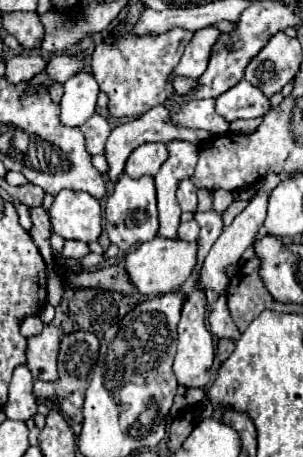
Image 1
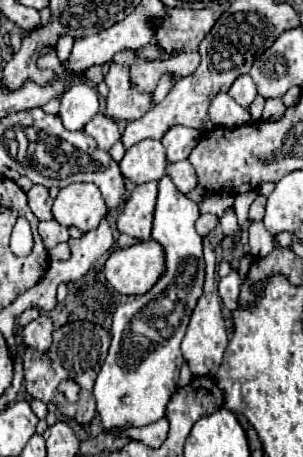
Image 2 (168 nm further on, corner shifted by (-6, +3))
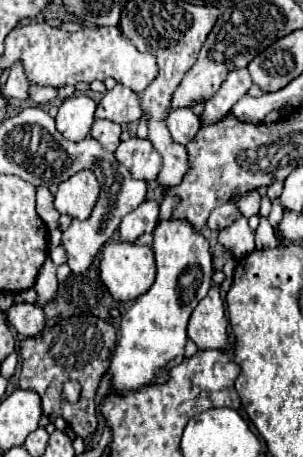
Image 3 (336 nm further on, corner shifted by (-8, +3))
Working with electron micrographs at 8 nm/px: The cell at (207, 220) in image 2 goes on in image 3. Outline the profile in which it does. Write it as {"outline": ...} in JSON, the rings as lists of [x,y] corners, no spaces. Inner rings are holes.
{"outline":[[[226,202],[226,204],[222,204],[222,206],[218,206],[218,208],[212,210],[212,214],[208,218],[208,228],[210,230],[222,230],[222,228],[230,226],[240,216],[242,214],[238,212],[238,208],[232,202]]]}

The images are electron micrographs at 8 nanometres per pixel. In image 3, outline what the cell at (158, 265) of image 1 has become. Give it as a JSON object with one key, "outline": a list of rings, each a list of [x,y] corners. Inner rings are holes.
{"outline":[[[108,242],[100,260],[100,278],[106,284],[108,292],[120,302],[128,302],[142,296],[154,284],[156,278],[156,260],[152,248],[130,242]]]}

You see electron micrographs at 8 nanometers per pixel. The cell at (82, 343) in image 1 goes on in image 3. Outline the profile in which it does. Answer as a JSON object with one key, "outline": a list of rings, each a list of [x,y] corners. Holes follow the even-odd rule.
{"outline":[[[72,316],[68,320],[60,320],[56,326],[44,330],[36,338],[28,338],[20,342],[22,356],[22,374],[20,388],[34,390],[42,398],[42,410],[46,416],[56,414],[62,416],[76,436],[86,438],[98,426],[96,416],[96,390],[102,376],[108,370],[110,356],[116,346],[116,330],[108,322],[96,316]],[[66,380],[78,380],[82,384],[82,396],[78,404],[70,404],[60,396],[60,386]]]}

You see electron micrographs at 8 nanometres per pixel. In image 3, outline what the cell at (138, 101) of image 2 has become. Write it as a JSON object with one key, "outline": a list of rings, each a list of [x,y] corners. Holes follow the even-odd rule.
{"outline":[[[116,84],[112,90],[108,90],[96,108],[96,118],[106,118],[120,126],[136,122],[140,116],[142,108],[138,94],[134,94],[130,88],[124,88],[122,84]]]}

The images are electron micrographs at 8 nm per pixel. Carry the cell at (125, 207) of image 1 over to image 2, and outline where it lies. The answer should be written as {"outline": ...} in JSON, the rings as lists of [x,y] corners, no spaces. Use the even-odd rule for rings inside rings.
{"outline":[[[146,182],[136,186],[136,190],[128,196],[124,208],[118,214],[116,226],[122,234],[142,238],[142,240],[150,238],[156,194],[158,194],[156,182]]]}

